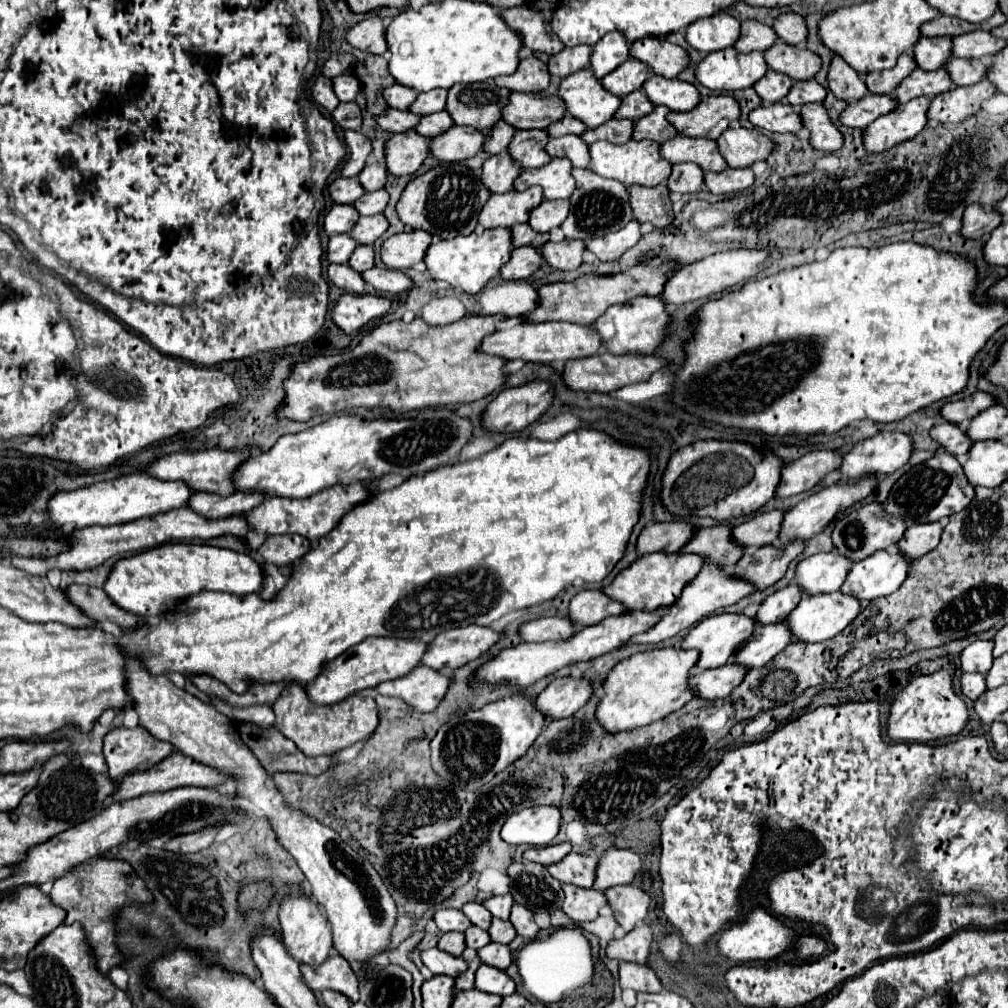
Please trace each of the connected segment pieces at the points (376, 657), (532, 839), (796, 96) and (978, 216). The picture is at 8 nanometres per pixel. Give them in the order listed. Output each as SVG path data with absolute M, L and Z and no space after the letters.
M367 638L351 650L345 650L335 662L329 662L319 678L307 686L307 694L315 704L335 704L347 696L361 692L365 688L375 688L381 682L407 676L421 664L421 658L427 650L427 642L409 640L409 638Z
M533 806L511 814L501 826L499 836L511 846L549 846L555 834L559 832L559 822L559 808Z
M807 80L807 82L795 82L787 94L787 102L791 106L803 106L809 102L823 102L825 98L825 88L819 86L815 80Z
M971 204L971 206L967 206L967 210L965 210L965 214L963 214L961 234L963 234L965 238L971 238L971 240L985 238L985 236L989 236L1001 222L1003 222L1003 216L1001 216L995 208L987 210L987 208L981 206L981 204Z

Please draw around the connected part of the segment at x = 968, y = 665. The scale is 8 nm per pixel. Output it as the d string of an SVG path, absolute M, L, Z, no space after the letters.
M975 640L961 652L961 670L963 672L979 672L987 674L993 664L993 642L989 640Z

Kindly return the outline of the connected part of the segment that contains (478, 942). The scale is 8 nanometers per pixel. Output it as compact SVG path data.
M469 926L463 934L465 934L465 944L467 944L467 948L473 948L473 950L479 950L479 948L483 948L483 946L487 946L487 944L491 942L487 930L477 928L477 926Z

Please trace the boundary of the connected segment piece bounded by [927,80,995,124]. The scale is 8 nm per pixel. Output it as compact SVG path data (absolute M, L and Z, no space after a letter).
M981 80L973 86L961 86L961 88L955 86L949 92L939 94L931 100L927 118L939 120L941 124L945 122L959 124L971 114L975 114L981 108L981 102L991 98L993 94L995 94L995 88L987 80Z

